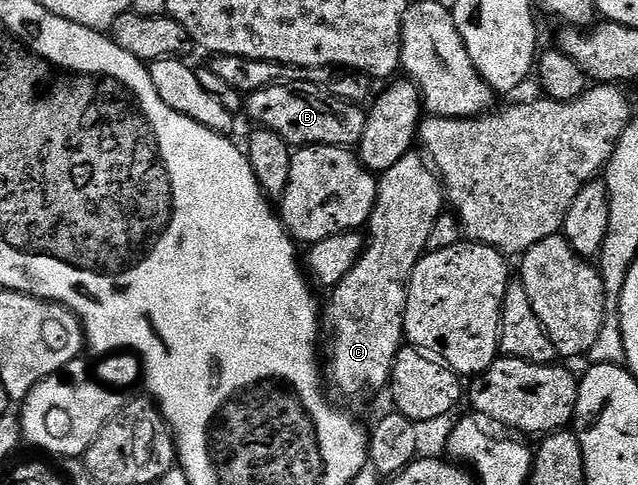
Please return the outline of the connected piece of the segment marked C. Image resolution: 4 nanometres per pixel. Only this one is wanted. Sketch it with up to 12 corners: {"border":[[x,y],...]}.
{"border":[[421,152],[378,177],[333,286],[324,381],[385,390],[410,276],[447,204]]}

